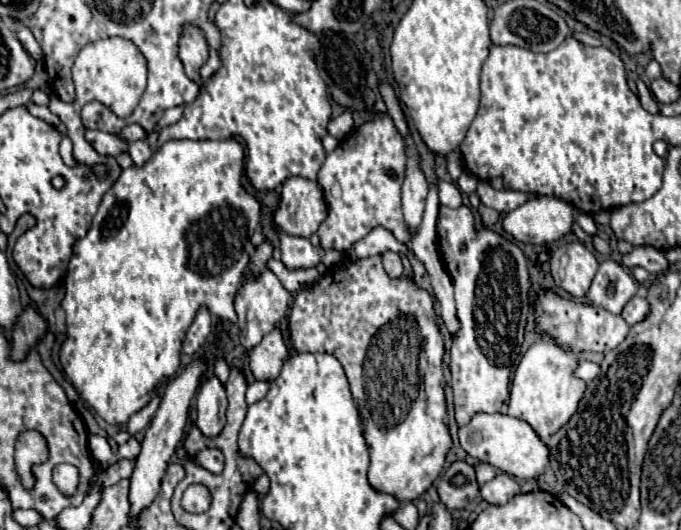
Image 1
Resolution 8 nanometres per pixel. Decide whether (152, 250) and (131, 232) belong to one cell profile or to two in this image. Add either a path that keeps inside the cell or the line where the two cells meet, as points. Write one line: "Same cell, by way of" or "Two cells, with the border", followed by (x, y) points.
Same cell, by way of (150, 232)

